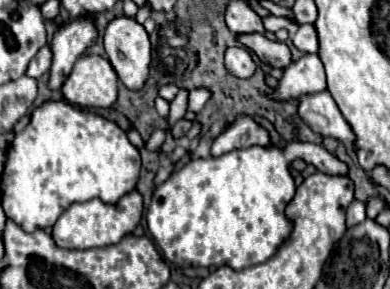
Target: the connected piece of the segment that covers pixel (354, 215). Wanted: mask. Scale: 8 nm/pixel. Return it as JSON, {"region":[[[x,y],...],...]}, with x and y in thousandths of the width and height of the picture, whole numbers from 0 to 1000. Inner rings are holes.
{"region":[[[905,692],[900,713],[890,720],[890,782],[910,782],[921,768],[931,768],[941,747],[936,747],[936,706],[921,699],[921,692]]]}

